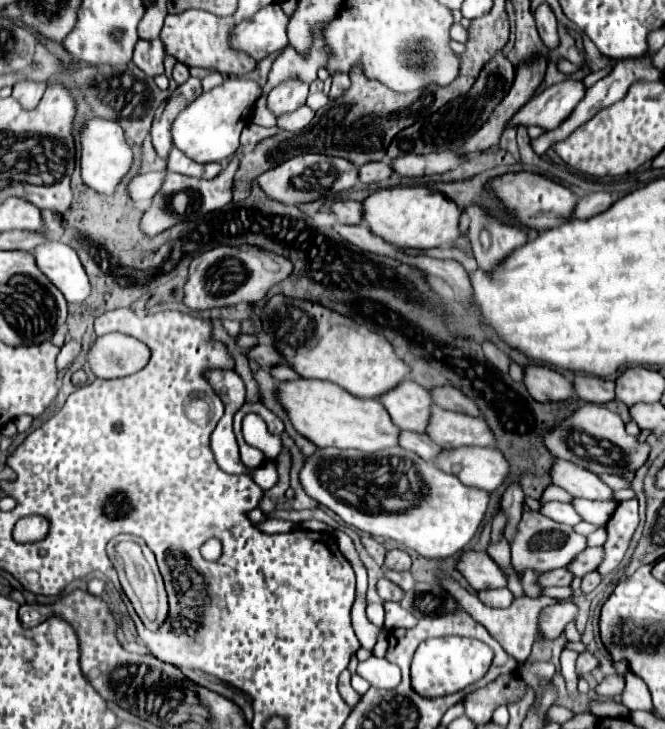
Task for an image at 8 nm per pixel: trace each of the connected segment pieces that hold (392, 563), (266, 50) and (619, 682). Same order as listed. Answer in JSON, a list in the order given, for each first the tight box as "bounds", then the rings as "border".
[{"bounds":[384,550,412,572],"border":[[[390,550],[384,560],[384,566],[390,570],[396,570],[396,572],[410,570],[410,564],[412,564],[412,560],[404,550]]]},{"bounds":[232,4,288,60],"border":[[[270,4],[234,30],[232,44],[248,52],[254,60],[262,60],[288,46],[286,20],[288,16],[282,12],[280,4]]]},{"bounds":[596,675,625,698],"border":[[[623,675],[612,676],[612,678],[604,678],[598,686],[596,686],[596,694],[602,698],[612,698],[614,693],[621,693],[625,687]]]}]

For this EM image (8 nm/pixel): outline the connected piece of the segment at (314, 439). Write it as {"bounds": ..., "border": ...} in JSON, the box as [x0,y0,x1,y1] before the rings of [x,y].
{"bounds":[276,378,400,452],"border":[[[298,378],[278,384],[276,402],[286,410],[292,426],[298,434],[308,438],[318,448],[356,448],[364,452],[376,452],[382,448],[398,446],[400,430],[394,426],[384,406],[376,400],[364,400],[348,394],[338,384],[328,380]]]}

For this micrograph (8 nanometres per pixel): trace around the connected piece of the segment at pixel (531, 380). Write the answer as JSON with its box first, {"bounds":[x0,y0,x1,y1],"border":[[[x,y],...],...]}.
{"bounds":[524,366,572,402],"border":[[[526,366],[524,368],[524,384],[538,402],[566,400],[572,396],[572,382],[566,380],[560,372],[550,366]]]}

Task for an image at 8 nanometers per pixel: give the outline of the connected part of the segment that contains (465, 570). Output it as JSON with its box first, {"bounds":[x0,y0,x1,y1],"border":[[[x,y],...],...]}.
{"bounds":[456,550,506,590],"border":[[[476,550],[464,552],[456,562],[456,570],[466,578],[466,582],[474,590],[506,586],[504,572],[486,552],[476,552]]]}

